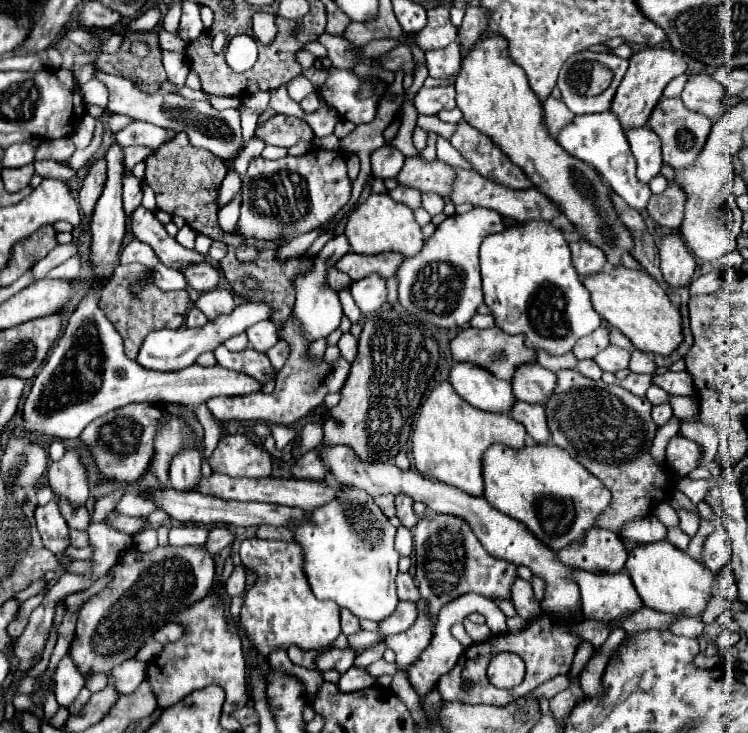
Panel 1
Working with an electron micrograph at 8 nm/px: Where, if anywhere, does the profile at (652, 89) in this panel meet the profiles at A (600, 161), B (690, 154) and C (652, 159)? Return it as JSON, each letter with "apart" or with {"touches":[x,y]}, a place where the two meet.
{"A":{"touches":[618,120]},"B":{"touches":[653,110]},"C":{"touches":[636,128]}}

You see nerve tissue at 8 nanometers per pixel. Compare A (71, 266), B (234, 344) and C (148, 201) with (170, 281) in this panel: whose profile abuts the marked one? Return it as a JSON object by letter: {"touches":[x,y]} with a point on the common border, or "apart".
{"A":"apart","B":"apart","C":"apart"}

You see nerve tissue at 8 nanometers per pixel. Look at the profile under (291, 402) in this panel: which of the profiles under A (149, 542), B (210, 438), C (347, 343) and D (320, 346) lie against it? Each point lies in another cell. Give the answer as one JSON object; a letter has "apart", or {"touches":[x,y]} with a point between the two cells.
{"A":"apart","B":{"touches":[212,414]},"C":{"touches":[345,360]},"D":{"touches":[308,358]}}

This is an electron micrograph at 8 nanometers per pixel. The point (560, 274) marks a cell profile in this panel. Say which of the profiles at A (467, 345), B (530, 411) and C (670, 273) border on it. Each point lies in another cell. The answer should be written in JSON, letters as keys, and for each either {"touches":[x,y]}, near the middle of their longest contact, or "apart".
{"A":{"touches":[516,333]},"B":"apart","C":"apart"}

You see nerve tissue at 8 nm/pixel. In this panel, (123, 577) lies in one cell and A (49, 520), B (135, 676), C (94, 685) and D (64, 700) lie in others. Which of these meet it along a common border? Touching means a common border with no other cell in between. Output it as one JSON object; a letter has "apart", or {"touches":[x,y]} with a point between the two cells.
{"A":"apart","B":{"touches":[120,663]},"C":{"touches":[97,673]},"D":{"touches":[75,667]}}

